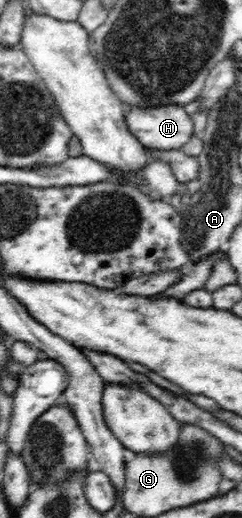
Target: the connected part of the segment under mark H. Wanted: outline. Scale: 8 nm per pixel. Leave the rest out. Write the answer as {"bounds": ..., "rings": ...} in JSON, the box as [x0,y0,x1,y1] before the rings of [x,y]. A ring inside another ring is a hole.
{"bounds":[124,105,194,151],"rings":[[[183,105],[159,107],[129,106],[124,111],[124,119],[131,134],[147,149],[168,151],[181,149],[194,135],[192,115],[189,115]]]}

